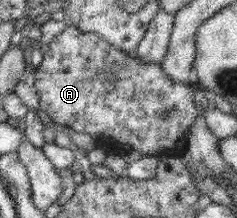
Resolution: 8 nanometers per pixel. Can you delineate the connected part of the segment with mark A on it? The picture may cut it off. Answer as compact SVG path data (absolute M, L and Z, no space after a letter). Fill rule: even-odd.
M68 25L52 39L50 49L44 53L34 75L40 107L42 111L46 111L53 123L66 125L78 133L89 133L94 137L97 147L107 153L134 149L144 156L180 156L186 147L189 129L201 113L197 102L199 90L193 83L176 83L162 71L159 64L145 63L142 66L134 54L120 51L101 35L84 33L72 25ZM108 74L112 74L110 83L104 83L102 76Z

